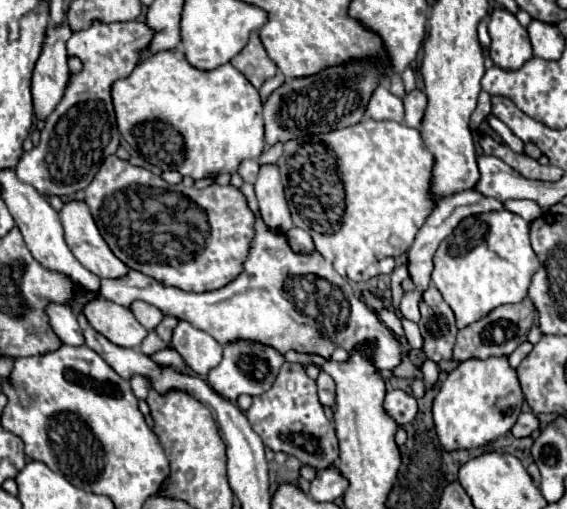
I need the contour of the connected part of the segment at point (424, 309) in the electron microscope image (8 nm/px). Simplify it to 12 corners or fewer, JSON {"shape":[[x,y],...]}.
{"shape":[[435,286],[419,302],[423,348],[409,360],[453,358],[455,316]]}

